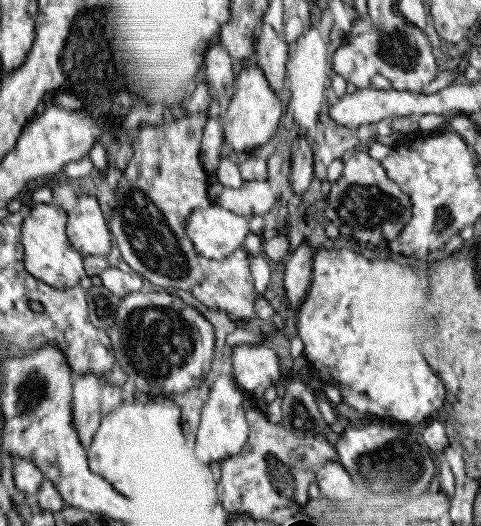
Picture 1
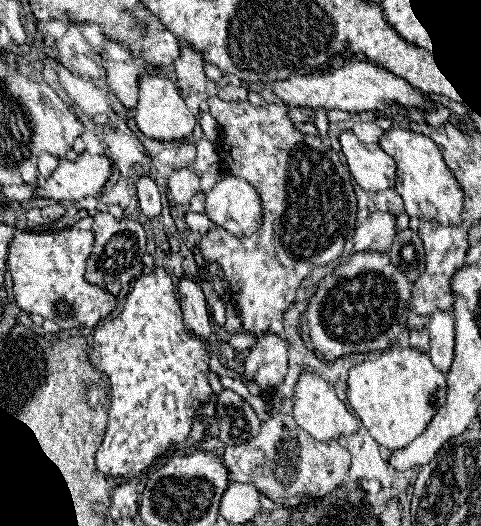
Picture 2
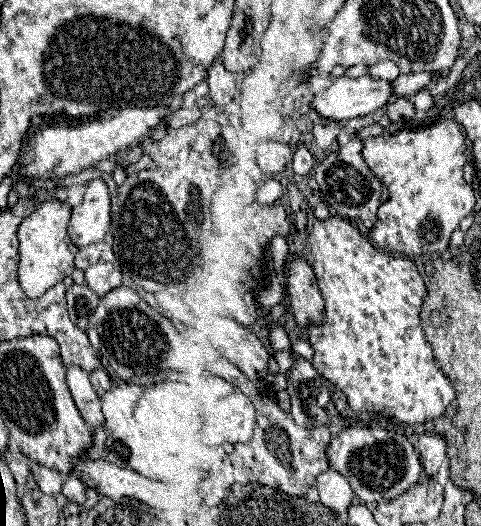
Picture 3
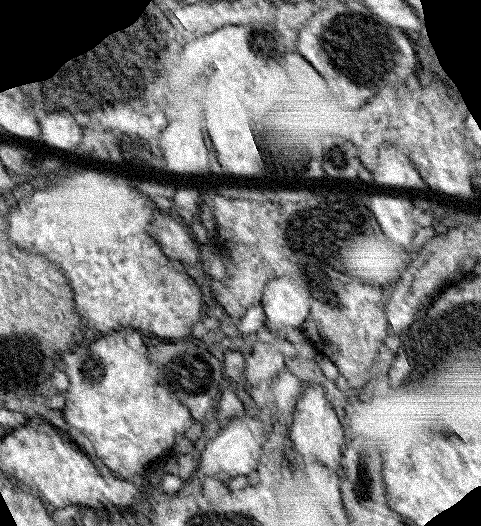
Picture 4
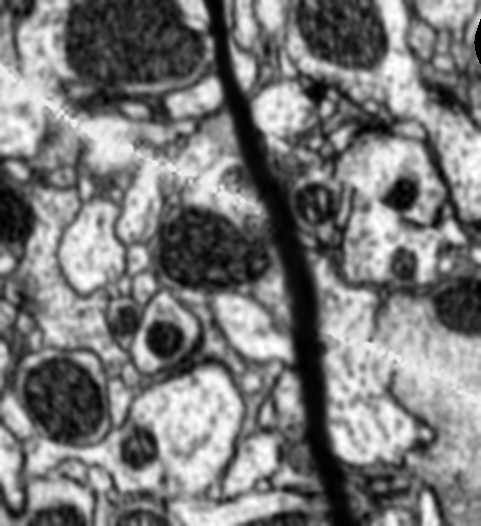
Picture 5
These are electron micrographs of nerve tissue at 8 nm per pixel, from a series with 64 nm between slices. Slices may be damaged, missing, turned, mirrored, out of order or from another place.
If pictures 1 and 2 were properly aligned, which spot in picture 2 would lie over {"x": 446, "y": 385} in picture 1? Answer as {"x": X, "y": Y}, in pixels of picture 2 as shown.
{"x": 95, "y": 453}

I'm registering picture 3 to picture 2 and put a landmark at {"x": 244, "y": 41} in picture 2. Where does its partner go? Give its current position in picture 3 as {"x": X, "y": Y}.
{"x": 158, "y": 71}

